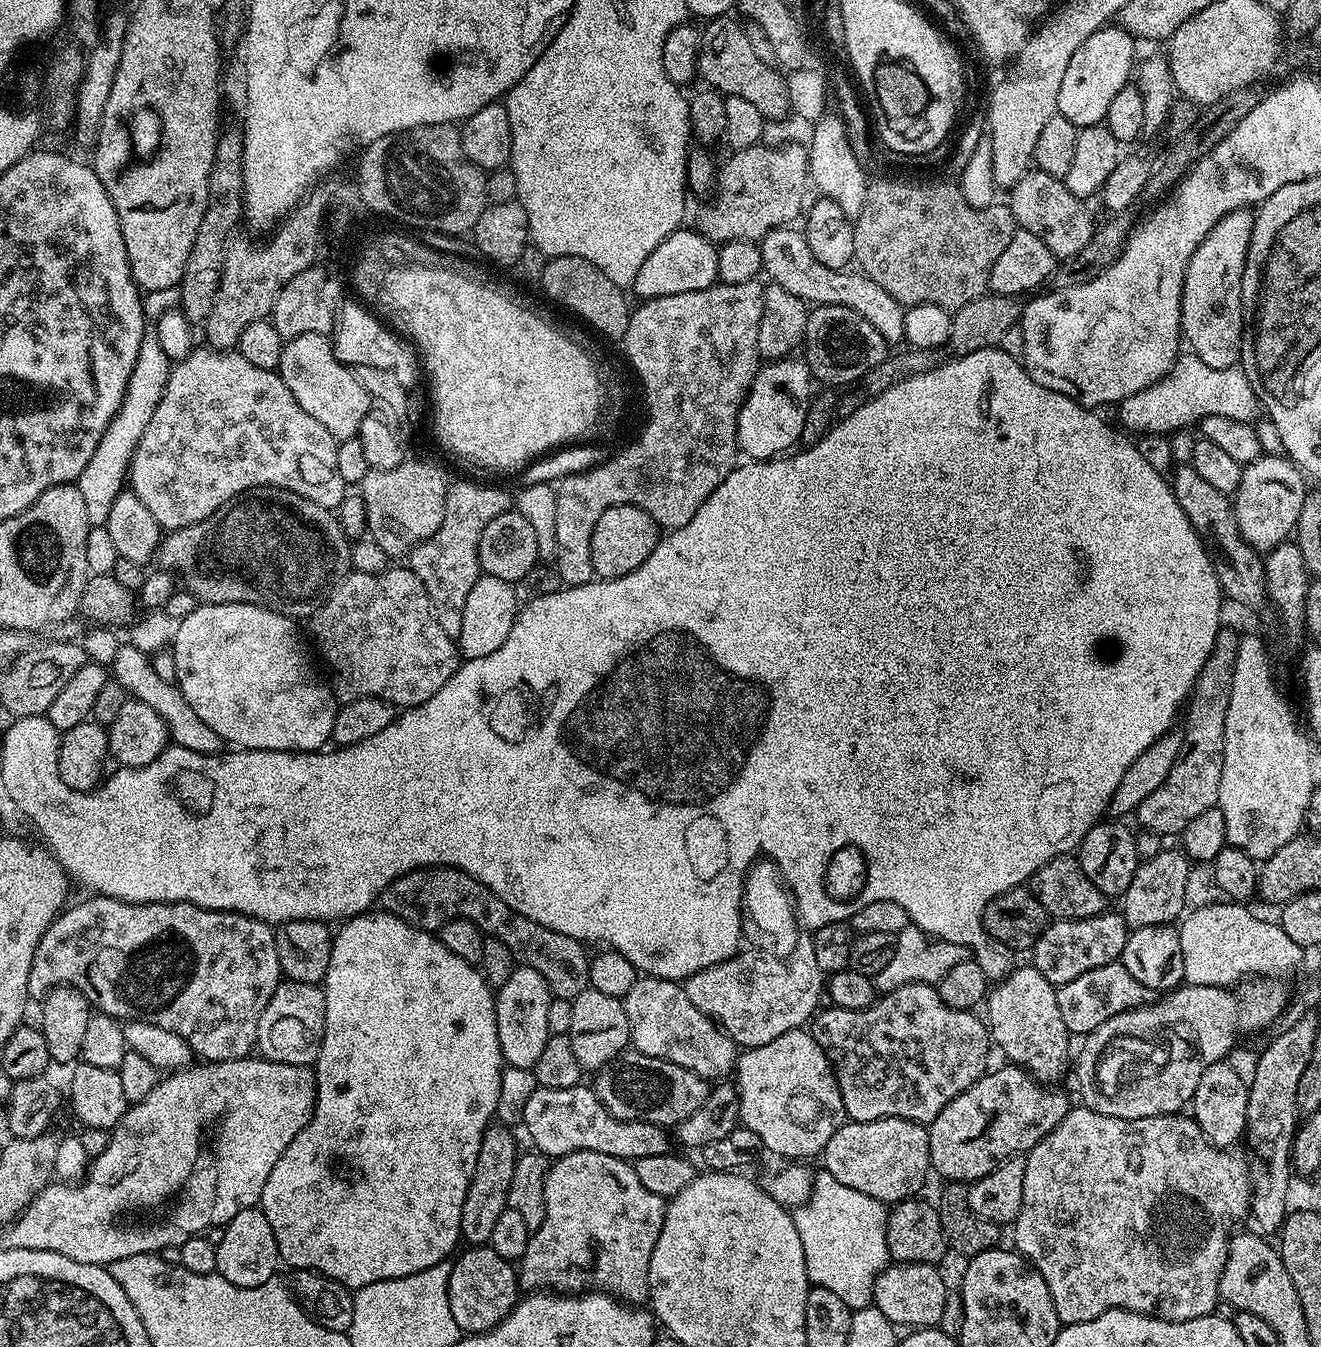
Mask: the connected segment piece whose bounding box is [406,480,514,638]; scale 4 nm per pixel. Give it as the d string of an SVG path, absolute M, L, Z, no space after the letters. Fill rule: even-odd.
M464 480L461 484L453 483L446 494L446 514L442 518L442 526L428 540L423 540L412 549L407 557L407 567L426 586L426 594L436 612L438 626L456 638L462 630L462 606L466 606L466 597L474 582L482 575L478 546L482 538L482 530L498 518L498 514L509 511L514 500L500 488L491 488L488 484L471 484Z

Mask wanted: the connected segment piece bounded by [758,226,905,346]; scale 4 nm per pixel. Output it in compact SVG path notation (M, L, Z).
M799 227L775 228L770 230L770 234L763 236L758 243L762 254L762 272L765 277L769 276L767 279L771 283L782 286L784 290L790 290L790 294L798 294L798 298L802 298L804 303L809 306L833 304L854 310L863 320L870 322L870 326L874 326L874 330L878 330L878 334L882 334L882 338L888 341L889 345L896 346L896 343L899 345L903 341L905 309L901 307L901 304L881 286L876 285L874 281L869 280L859 271L822 266L822 262L818 262L818 258L814 258L814 254L810 254L810 246Z

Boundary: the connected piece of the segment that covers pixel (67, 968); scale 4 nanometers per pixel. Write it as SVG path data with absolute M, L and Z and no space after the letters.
M92 894L81 904L65 907L56 921L42 934L38 946L34 950L34 958L30 966L28 979L28 995L32 998L42 998L50 989L59 984L69 984L82 994L86 994L88 1003L96 1012L104 1012L107 1016L114 1016L121 1022L141 1020L150 1022L154 1026L162 1026L162 1030L170 1030L178 1034L192 1047L193 1053L201 1061L226 1062L227 1060L242 1060L249 1055L248 1051L256 1048L258 1022L262 1018L262 1010L266 1010L266 1002L274 994L274 990L282 983L282 973L278 962L276 949L276 933L262 920L252 916L243 916L240 912L219 912L209 908L199 908L193 904L127 904L125 900L115 900L109 896Z

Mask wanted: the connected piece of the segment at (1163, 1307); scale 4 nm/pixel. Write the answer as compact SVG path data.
M1083 1106L1069 1107L1066 1118L1062 1118L1062 1122L1058 1122L1058 1126L1054 1126L1054 1130L1050 1130L1050 1134L1046 1134L1046 1138L1042 1138L1042 1142L1035 1144L1024 1156L1026 1182L1022 1182L1022 1210L1014 1221L1015 1251L1042 1274L1061 1325L1090 1322L1111 1308L1125 1308L1143 1316L1156 1316L1159 1320L1174 1322L1213 1315L1217 1311L1216 1304L1221 1303L1220 1279L1228 1257L1228 1241L1234 1232L1232 1224L1238 1223L1243 1216L1247 1217L1252 1206L1249 1161L1234 1153L1227 1148L1215 1148L1188 1114L1123 1120L1098 1114Z

